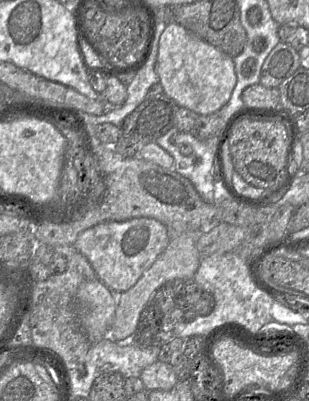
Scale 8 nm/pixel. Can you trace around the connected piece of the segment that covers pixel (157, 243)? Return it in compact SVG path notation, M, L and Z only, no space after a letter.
M140 217L90 227L79 234L74 247L88 259L97 278L115 294L121 294L136 284L168 244L169 231L163 223L154 218Z

